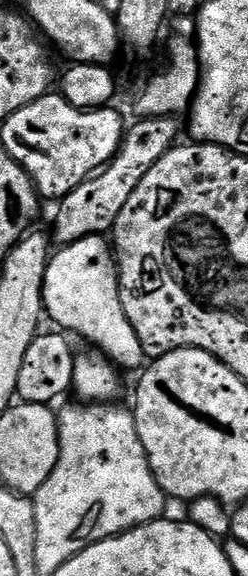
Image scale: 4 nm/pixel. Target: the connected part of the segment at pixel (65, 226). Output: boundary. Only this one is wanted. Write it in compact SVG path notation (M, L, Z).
M175 117L143 118L127 127L120 151L103 170L87 178L78 188L74 188L64 198L59 199L56 210L56 223L50 229L51 237L57 247L69 246L86 236L104 236L111 231L118 220L118 212L130 200L130 192L138 188L142 176L158 164L158 160L173 146L177 145L180 134L179 121Z

